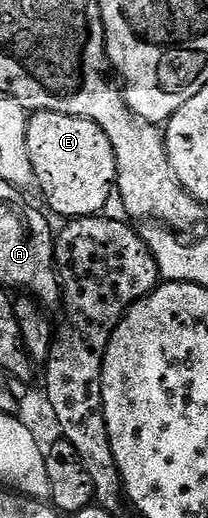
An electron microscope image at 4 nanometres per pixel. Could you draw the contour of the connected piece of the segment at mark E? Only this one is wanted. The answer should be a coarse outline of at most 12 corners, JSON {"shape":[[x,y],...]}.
{"shape":[[32,112],[27,157],[65,221],[100,216],[117,158],[95,121]]}

